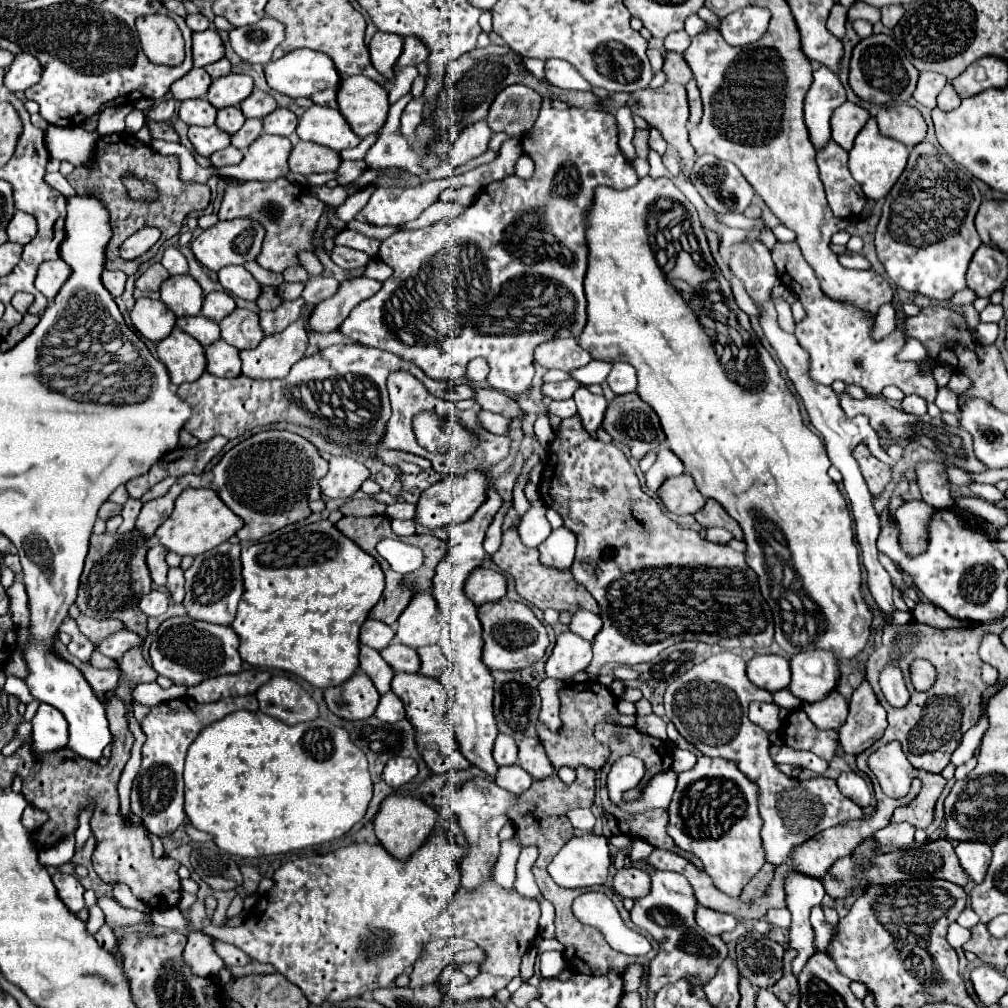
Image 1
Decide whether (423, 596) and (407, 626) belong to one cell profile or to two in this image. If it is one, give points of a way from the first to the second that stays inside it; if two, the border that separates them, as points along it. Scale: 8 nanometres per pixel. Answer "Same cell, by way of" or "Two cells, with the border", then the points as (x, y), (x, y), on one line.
Same cell, by way of (419, 612)

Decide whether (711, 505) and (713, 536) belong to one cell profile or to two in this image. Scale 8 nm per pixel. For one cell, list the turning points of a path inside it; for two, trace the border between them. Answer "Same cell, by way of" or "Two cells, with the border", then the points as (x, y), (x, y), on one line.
Two cells, with the border (704, 530), (707, 528), (724, 528), (727, 529), (730, 533), (732, 533), (734, 539)

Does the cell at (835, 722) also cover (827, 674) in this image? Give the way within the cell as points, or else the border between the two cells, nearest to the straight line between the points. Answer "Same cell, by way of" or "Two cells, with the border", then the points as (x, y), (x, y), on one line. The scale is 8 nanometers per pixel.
Two cells, with the border (803, 702), (817, 703), (818, 701), (825, 699), (830, 693), (832, 693), (832, 691), (836, 690)

